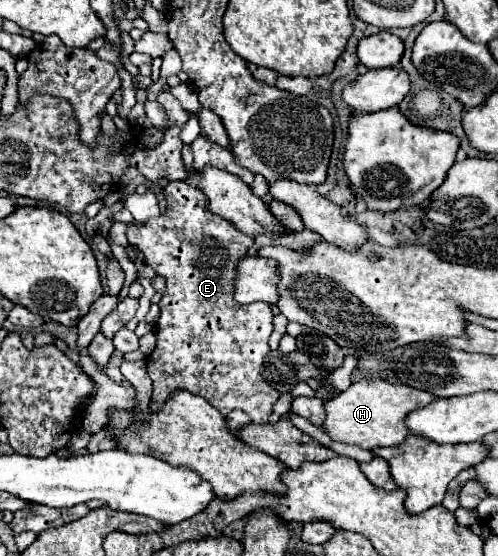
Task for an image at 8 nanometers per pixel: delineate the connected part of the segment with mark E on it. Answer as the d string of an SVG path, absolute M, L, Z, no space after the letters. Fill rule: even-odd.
M170 182L164 188L164 194L168 202L166 214L160 214L156 220L148 220L144 226L128 224L126 232L128 242L136 244L136 248L146 256L146 264L166 278L166 290L158 304L158 342L154 352L146 358L146 370L154 382L152 402L162 406L176 390L188 390L190 394L200 394L208 400L222 416L240 408L252 418L252 422L266 424L274 402L280 398L280 392L264 382L260 374L264 356L270 352L268 336L272 334L272 310L262 304L242 306L232 298L236 286L236 262L246 256L254 240L236 230L222 216L210 212L208 198L202 190L192 188L186 182Z

